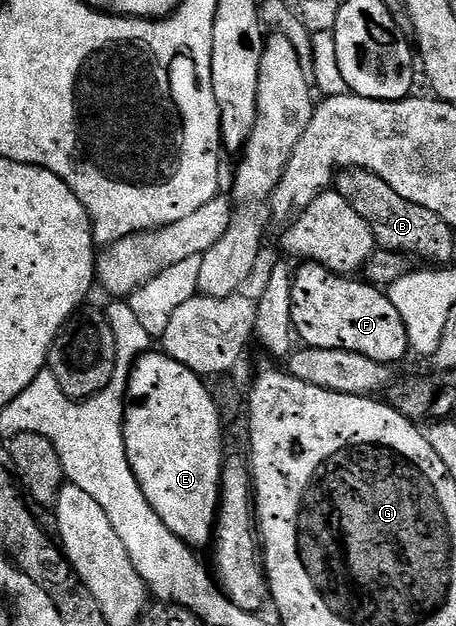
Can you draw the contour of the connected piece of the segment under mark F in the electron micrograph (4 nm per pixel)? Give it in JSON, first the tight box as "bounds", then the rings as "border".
{"bounds":[291,263,409,366],"border":[[[303,263],[300,264],[300,269],[296,268],[294,270],[293,276],[291,278],[291,328],[299,337],[303,340],[302,344],[304,346],[310,347],[312,349],[332,349],[333,351],[353,351],[357,355],[365,355],[369,359],[373,359],[379,365],[389,365],[394,366],[395,361],[399,361],[403,356],[408,356],[409,346],[407,344],[407,332],[405,331],[405,323],[401,323],[401,315],[397,315],[397,307],[395,306],[394,300],[390,296],[387,297],[382,288],[376,287],[366,280],[356,279],[351,275],[344,275],[341,273],[334,273],[332,269],[328,269],[326,265],[317,265],[314,263]]]}

